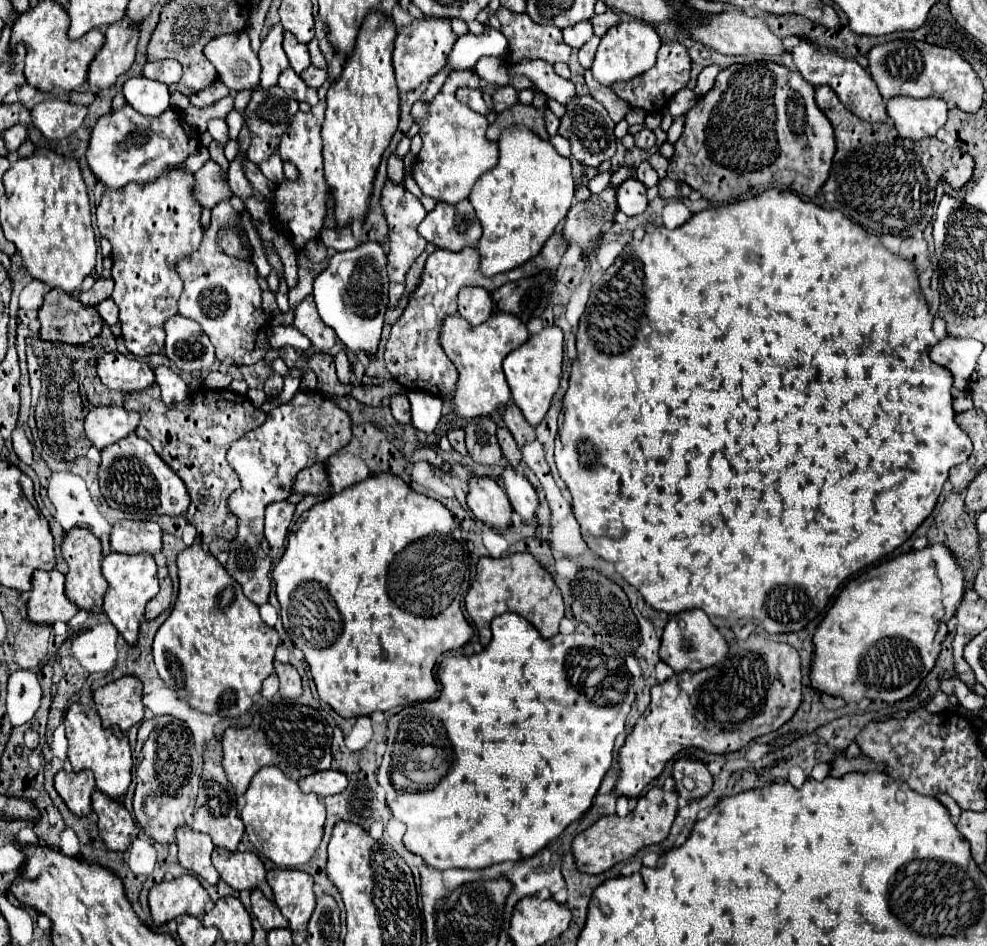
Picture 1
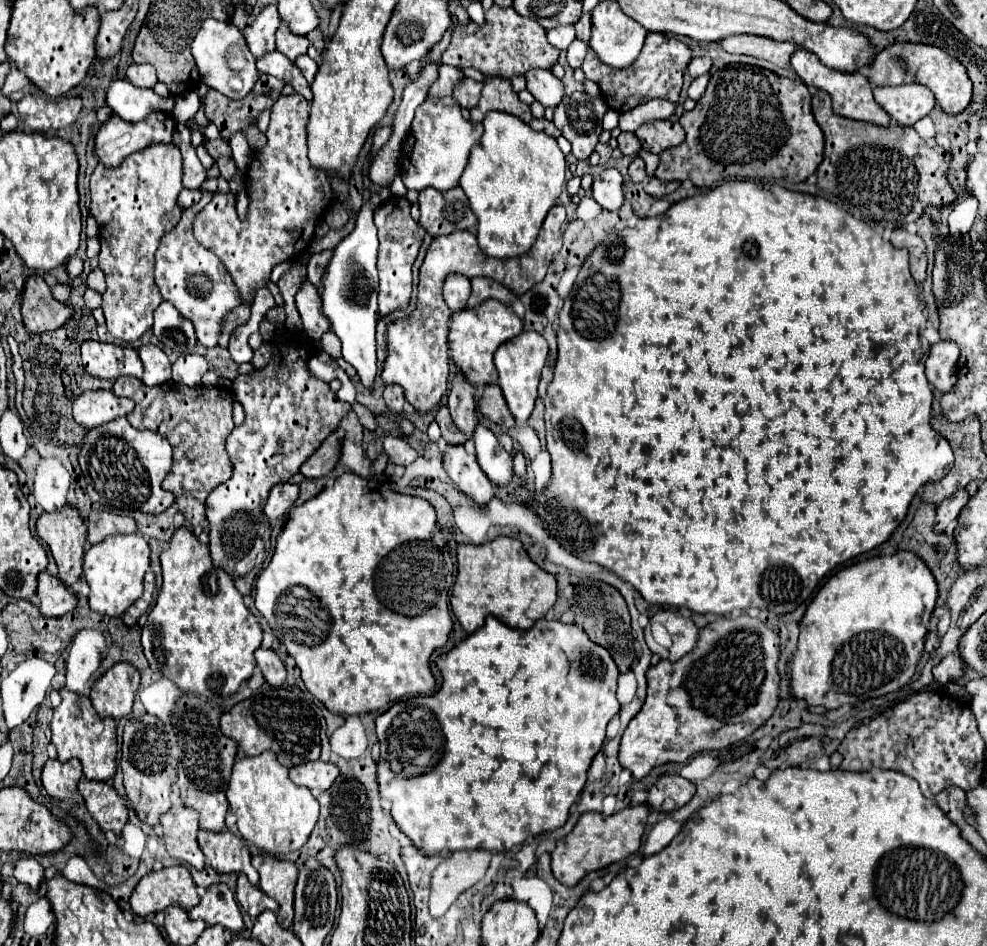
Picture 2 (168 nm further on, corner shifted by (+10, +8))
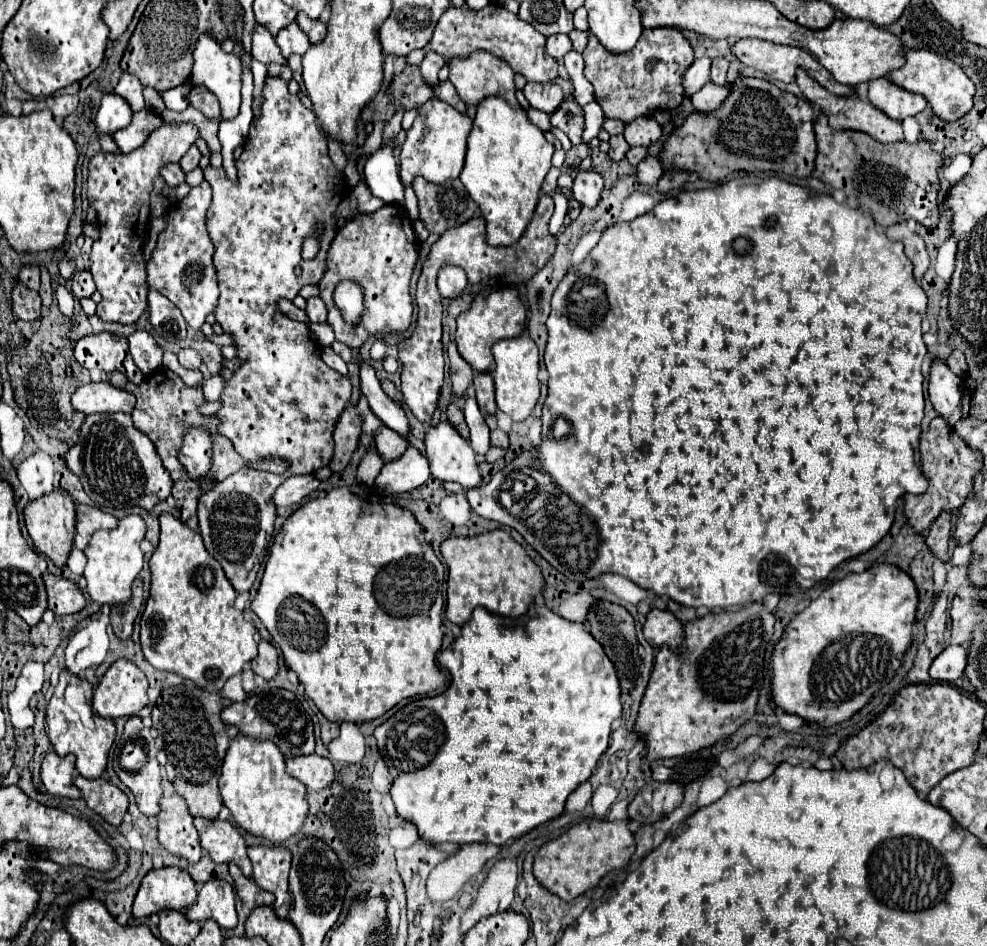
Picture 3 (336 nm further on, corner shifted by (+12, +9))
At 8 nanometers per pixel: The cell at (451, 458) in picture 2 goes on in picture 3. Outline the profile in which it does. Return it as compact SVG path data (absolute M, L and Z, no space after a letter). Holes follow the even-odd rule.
M440 420L440 424L428 428L424 444L434 478L458 482L464 488L480 486L482 476L476 454L450 422Z

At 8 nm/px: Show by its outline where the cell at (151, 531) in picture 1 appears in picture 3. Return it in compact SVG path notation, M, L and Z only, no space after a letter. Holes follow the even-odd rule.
M76 506L76 548L84 550L90 542L90 536L102 528L116 528L116 518L94 506Z

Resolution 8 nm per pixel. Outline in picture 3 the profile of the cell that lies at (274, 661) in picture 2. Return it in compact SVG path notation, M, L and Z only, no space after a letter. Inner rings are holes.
M260 640L258 656L250 662L252 670L264 680L272 680L278 674L278 652L268 640Z

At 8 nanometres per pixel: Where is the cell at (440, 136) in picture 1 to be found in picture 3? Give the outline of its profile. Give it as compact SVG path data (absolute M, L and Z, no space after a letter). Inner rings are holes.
M432 98L426 102L412 124L412 128L406 132L406 140L400 150L400 178L404 186L412 184L412 176L422 174L422 178L428 178L430 182L446 182L454 180L462 172L464 154L466 154L466 138L472 130L472 120L468 114L458 112L456 108L448 106L446 102L440 102L438 98Z

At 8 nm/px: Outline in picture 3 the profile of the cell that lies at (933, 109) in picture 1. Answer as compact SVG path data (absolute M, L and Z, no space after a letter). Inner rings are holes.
M876 78L870 82L868 100L898 122L902 122L908 116L916 116L928 104L924 96L908 92L890 82L888 78Z

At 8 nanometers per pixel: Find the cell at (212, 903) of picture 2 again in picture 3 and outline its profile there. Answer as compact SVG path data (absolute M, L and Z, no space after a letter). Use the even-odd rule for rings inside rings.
M218 878L208 880L198 892L198 902L188 906L186 916L192 922L204 922L212 918L226 930L236 928L238 918L234 906L234 888Z

